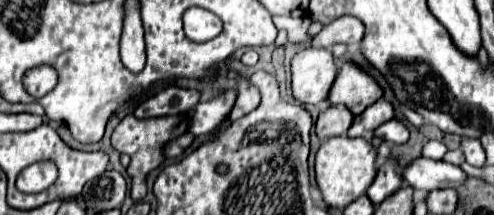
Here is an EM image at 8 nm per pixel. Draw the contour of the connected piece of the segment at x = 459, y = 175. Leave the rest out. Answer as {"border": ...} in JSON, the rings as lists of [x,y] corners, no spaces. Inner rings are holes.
{"border":[[[423,156],[409,162],[409,166],[403,170],[403,182],[421,192],[429,192],[435,188],[457,188],[465,178],[467,176],[459,166]]]}

